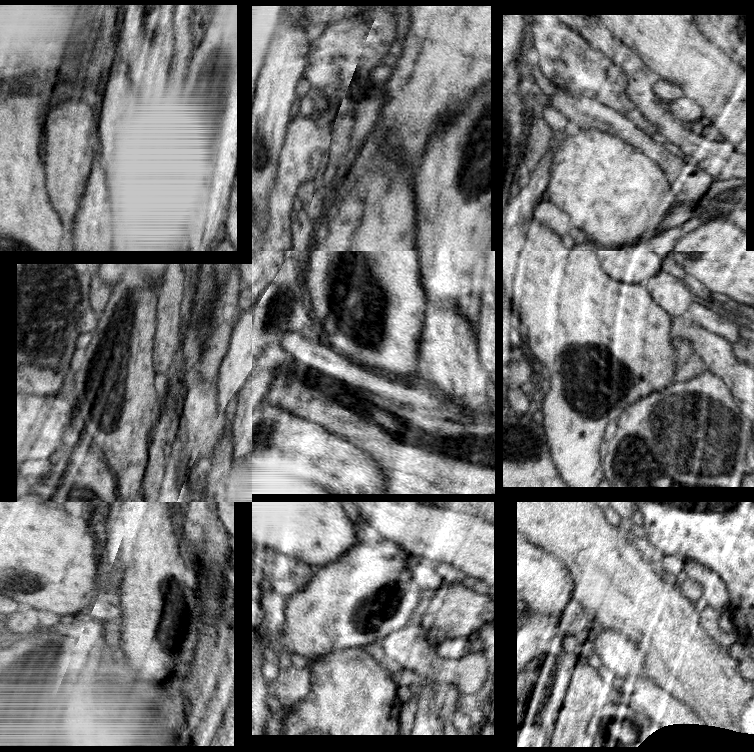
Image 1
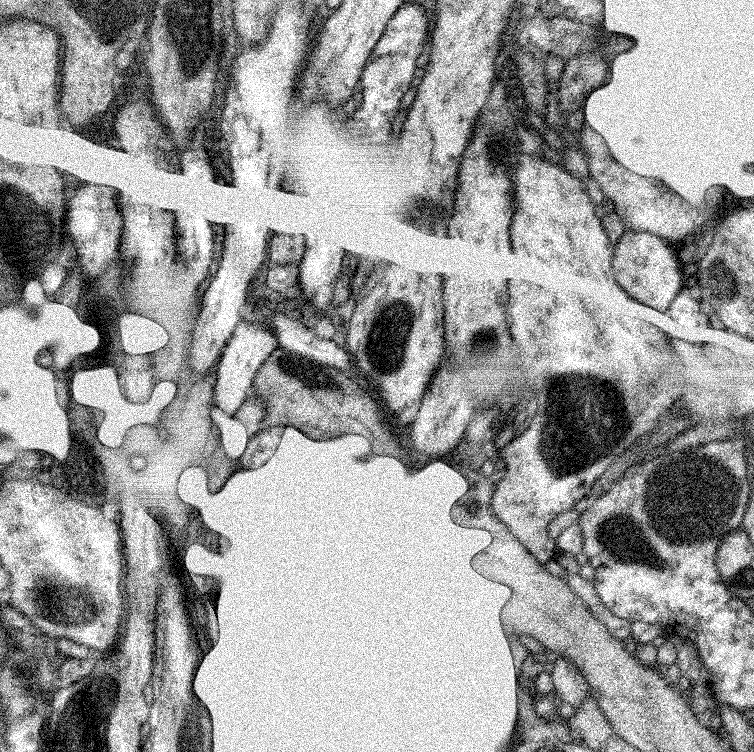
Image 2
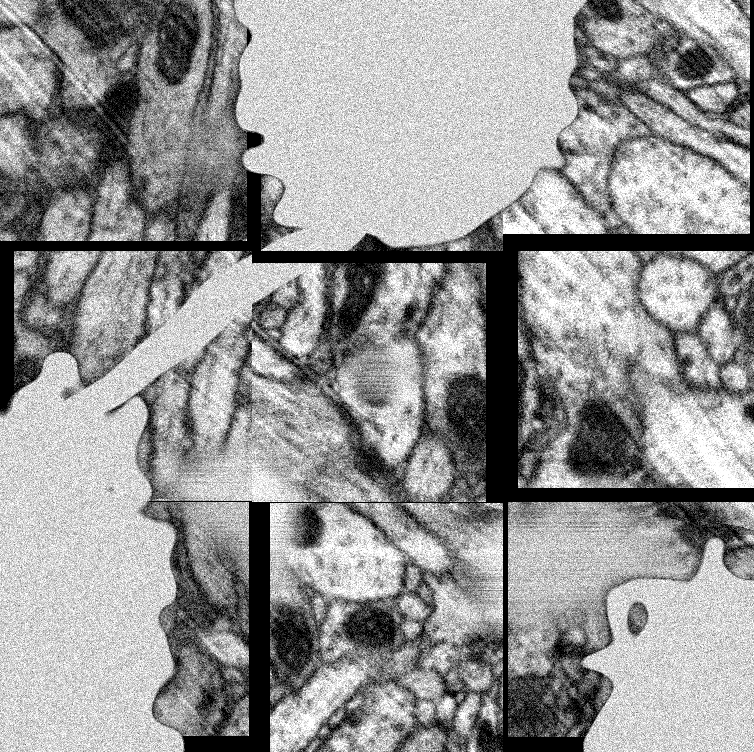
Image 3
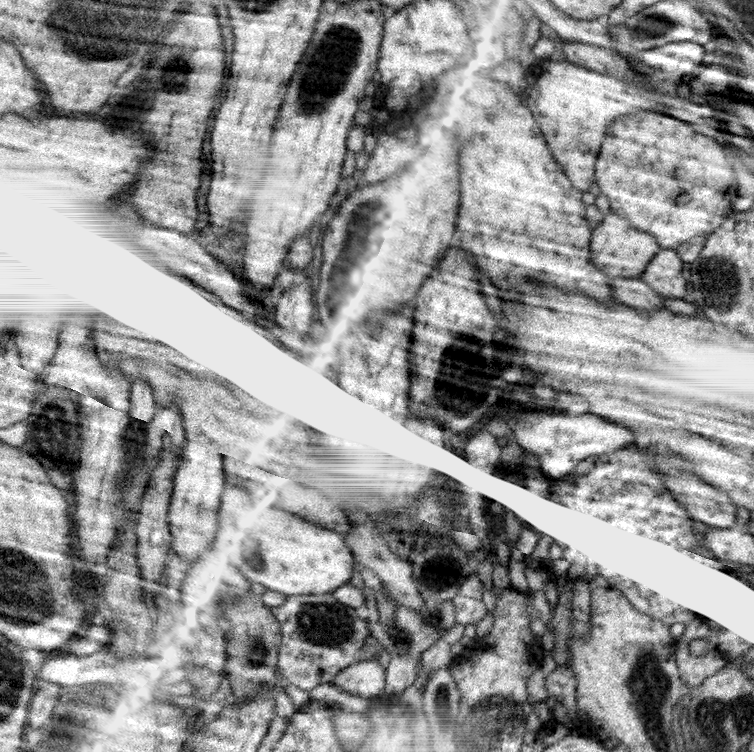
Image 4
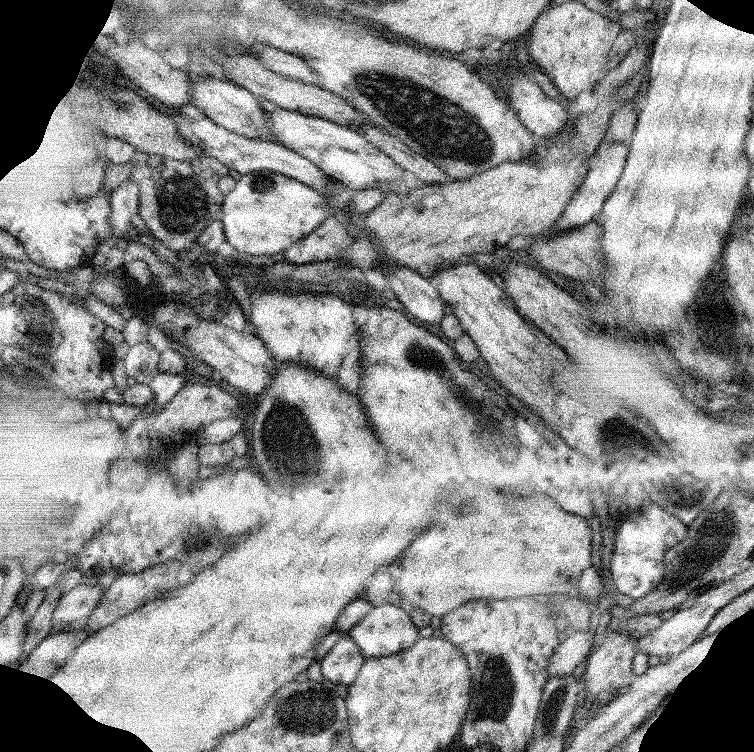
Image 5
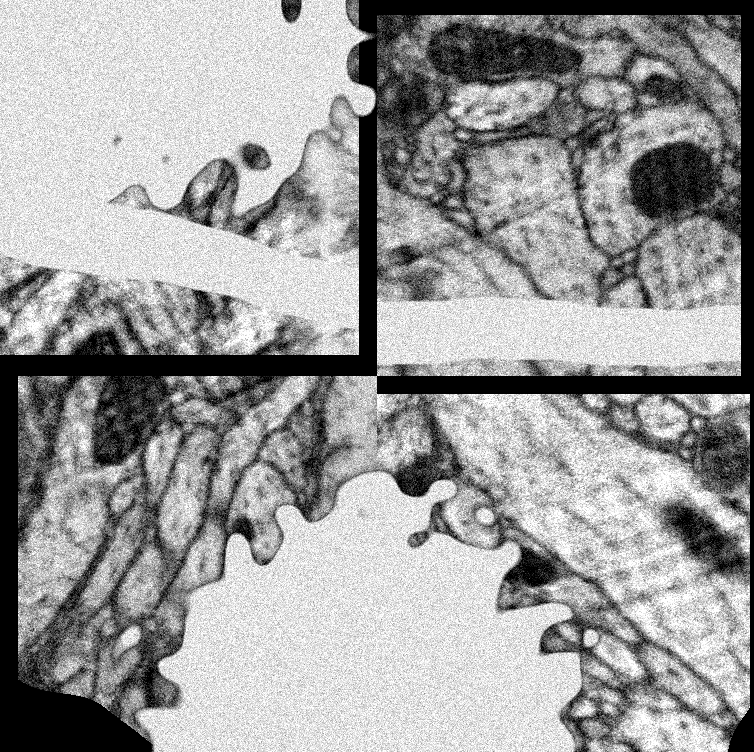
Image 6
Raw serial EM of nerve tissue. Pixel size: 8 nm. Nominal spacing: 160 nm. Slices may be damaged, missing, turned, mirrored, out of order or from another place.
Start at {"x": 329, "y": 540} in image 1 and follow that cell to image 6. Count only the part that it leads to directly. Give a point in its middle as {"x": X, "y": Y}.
{"x": 264, "y": 514}

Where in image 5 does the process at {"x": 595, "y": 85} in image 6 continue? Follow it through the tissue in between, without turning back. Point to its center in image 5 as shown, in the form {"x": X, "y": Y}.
{"x": 570, "y": 652}

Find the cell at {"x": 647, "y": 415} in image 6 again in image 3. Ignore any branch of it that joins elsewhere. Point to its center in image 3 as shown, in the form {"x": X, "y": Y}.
{"x": 714, "y": 328}

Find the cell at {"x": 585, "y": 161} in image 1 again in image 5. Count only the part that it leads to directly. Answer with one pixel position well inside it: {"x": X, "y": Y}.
{"x": 401, "y": 709}

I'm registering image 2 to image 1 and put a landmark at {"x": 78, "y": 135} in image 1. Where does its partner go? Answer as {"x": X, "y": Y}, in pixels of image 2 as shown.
{"x": 96, "y": 73}

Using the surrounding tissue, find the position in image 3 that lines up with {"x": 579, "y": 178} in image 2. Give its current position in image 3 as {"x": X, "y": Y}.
{"x": 592, "y": 207}

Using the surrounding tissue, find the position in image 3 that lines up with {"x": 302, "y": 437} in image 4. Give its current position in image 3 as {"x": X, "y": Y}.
{"x": 315, "y": 444}

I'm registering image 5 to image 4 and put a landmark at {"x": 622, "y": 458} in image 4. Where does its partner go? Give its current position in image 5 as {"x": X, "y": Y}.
{"x": 185, "y": 563}

